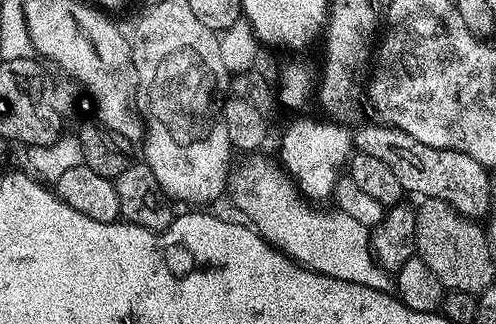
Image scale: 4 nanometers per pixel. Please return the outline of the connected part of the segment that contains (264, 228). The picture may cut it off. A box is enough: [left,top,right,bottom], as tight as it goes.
[236,174,390,291]

